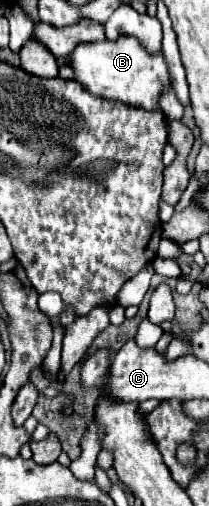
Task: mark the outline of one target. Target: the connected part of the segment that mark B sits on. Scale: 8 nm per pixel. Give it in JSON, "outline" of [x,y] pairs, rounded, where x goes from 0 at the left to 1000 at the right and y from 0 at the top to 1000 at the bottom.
{"outline":[[[569,71],[550,83],[493,79],[455,87],[378,87],[340,107],[340,134],[359,138],[368,162],[435,186],[684,217],[761,217],[761,194],[780,178],[818,170],[780,103],[713,107],[703,95],[627,71]]]}

